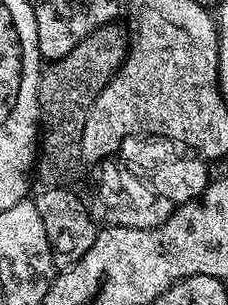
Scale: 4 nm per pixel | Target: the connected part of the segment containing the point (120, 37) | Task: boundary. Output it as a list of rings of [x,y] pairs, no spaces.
[[[123,26],[99,27],[90,33],[66,58],[49,62],[41,70],[38,81],[38,158],[34,175],[44,187],[68,187],[76,170],[82,167],[82,129],[86,117],[102,89],[106,89],[128,53],[128,32]]]

